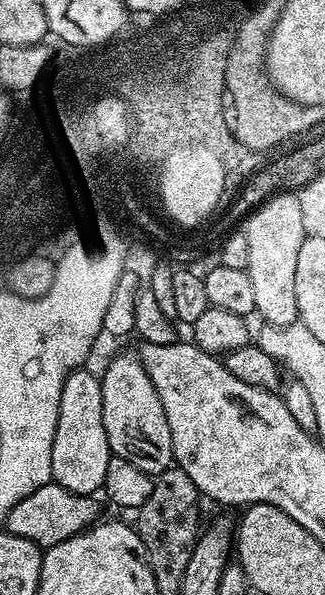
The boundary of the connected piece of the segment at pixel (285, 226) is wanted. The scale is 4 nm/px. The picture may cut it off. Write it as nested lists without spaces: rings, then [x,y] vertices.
[[[289,191],[270,197],[245,218],[243,231],[247,235],[247,259],[249,260],[245,269],[251,275],[251,284],[255,290],[256,316],[262,317],[260,320],[266,325],[298,324],[295,267],[299,264],[299,247],[303,247],[303,239],[306,237],[299,197]]]

